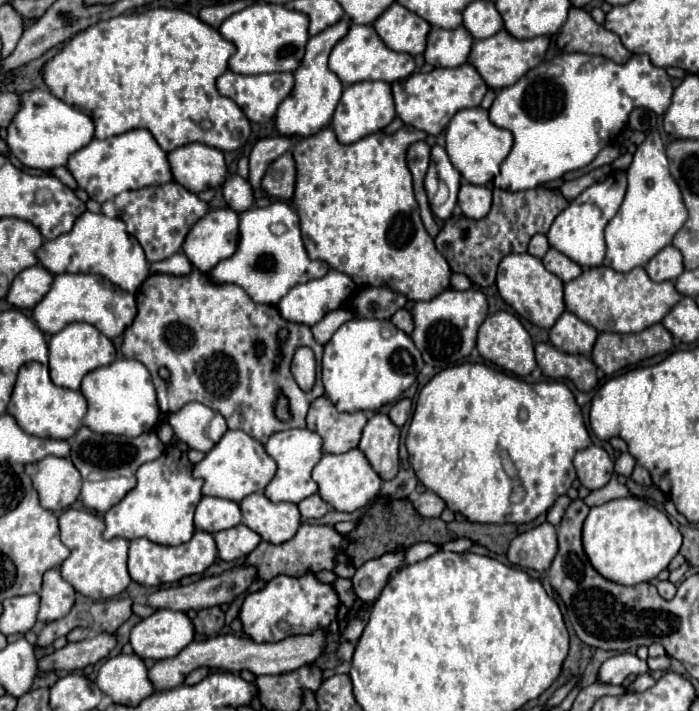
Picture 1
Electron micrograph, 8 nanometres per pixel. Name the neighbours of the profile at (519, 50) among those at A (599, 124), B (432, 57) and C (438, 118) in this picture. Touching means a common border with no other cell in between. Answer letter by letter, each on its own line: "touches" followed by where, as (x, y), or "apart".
A: touches (520, 77)
B: touches (469, 51)
C: touches (479, 74)

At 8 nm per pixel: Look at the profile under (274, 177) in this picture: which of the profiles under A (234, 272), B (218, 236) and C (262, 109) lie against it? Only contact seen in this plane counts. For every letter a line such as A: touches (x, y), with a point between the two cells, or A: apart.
A: touches (282, 200)
B: apart
C: apart

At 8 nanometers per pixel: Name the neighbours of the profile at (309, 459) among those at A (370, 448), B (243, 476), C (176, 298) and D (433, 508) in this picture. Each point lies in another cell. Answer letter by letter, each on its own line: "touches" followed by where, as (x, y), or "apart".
A: apart
B: touches (275, 465)
C: touches (283, 429)
D: apart

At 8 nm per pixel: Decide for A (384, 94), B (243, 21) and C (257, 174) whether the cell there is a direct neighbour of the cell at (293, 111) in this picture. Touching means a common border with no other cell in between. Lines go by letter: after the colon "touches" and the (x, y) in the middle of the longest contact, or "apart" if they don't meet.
A: touches (336, 105)
B: touches (303, 55)
C: touches (286, 136)

